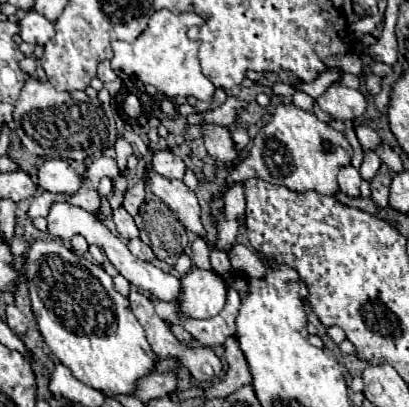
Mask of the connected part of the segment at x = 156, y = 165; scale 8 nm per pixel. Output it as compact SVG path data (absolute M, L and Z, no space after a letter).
M159 150L151 164L153 164L153 172L165 178L183 178L185 174L185 162L171 150Z

